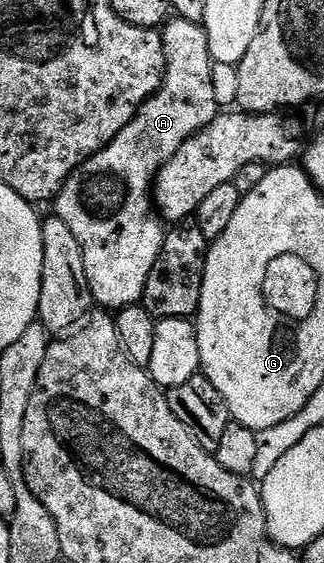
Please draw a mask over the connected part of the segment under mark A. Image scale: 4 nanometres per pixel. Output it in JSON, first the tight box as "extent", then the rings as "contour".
{"extent":[56,17,220,313],"contour":[[[174,17],[165,24],[162,40],[167,62],[162,88],[134,114],[131,123],[120,129],[120,133],[107,147],[97,151],[91,159],[84,160],[74,170],[56,196],[57,218],[62,219],[68,229],[72,229],[84,253],[84,273],[88,273],[90,298],[99,308],[114,313],[123,307],[141,304],[148,273],[152,273],[152,265],[156,265],[156,257],[162,248],[164,227],[152,202],[155,175],[180,149],[180,145],[184,145],[184,141],[188,141],[196,132],[203,131],[220,113],[218,95],[214,92],[216,67],[210,58],[205,27],[201,23]]]}

